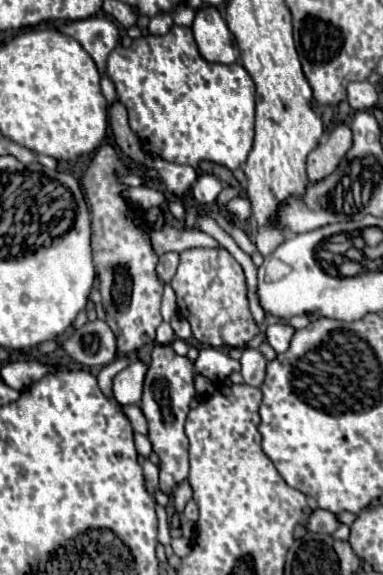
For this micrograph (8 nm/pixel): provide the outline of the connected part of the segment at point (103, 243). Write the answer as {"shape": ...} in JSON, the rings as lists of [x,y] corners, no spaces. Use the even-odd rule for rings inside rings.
{"shape":[[[112,145],[98,149],[94,161],[86,169],[82,183],[92,209],[92,249],[94,263],[100,277],[102,305],[106,309],[106,323],[116,335],[118,353],[136,351],[156,337],[156,327],[162,323],[160,299],[162,285],[156,277],[156,253],[152,253],[150,241],[144,237],[144,227],[126,219],[128,201],[120,197],[120,191],[126,189],[116,177],[116,171],[124,171]]]}

